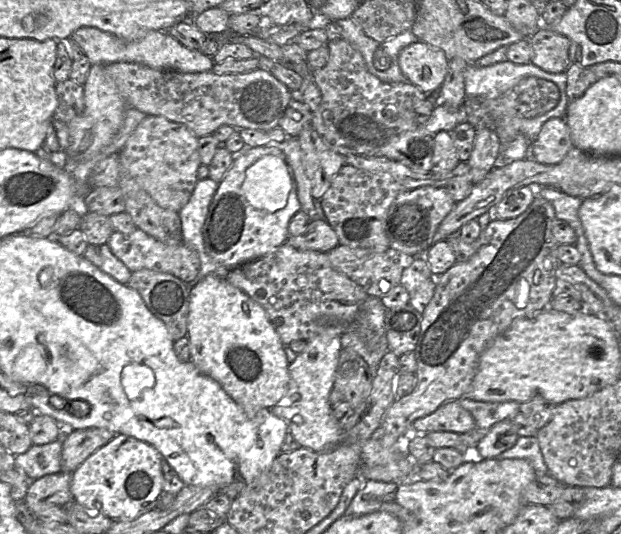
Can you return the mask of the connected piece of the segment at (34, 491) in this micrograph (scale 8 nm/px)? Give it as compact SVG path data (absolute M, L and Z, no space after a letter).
M57 472L30 480L24 502L32 510L34 504L64 505L72 501L70 492L72 472Z

